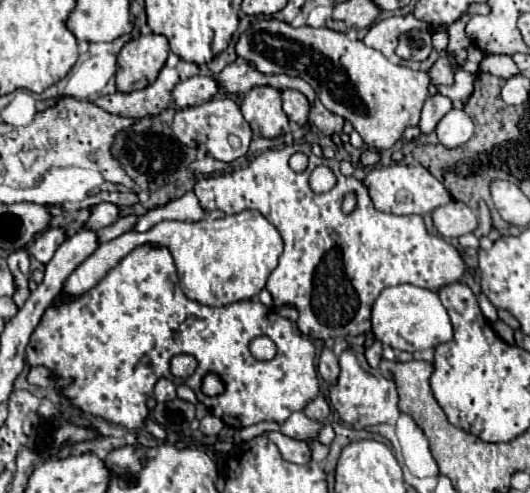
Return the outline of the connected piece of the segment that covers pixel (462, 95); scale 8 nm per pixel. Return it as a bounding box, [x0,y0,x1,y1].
[439,70,473,108]

